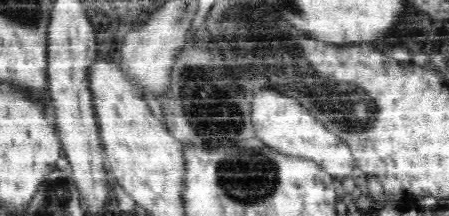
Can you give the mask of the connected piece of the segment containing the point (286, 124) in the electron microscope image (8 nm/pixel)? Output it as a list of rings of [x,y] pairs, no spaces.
[[[257,91],[253,97],[251,119],[257,131],[256,139],[265,147],[293,158],[309,158],[339,181],[352,175],[355,158],[351,148],[346,143],[339,143],[341,139],[331,135],[299,100],[285,97],[276,91]]]

